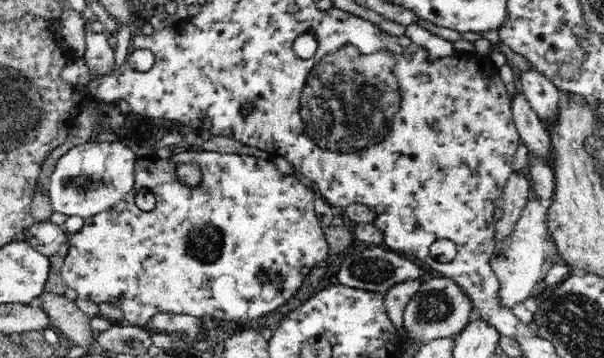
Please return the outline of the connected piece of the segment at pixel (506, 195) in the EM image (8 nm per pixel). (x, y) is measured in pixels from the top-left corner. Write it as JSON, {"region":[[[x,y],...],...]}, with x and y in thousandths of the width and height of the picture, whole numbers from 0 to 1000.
{"region":[[[849,480],[831,531],[828,573],[834,595],[821,620],[818,662],[821,676],[844,659],[849,651],[853,626],[858,620],[866,581],[871,575],[874,536],[881,531],[879,508],[864,480]]]}

